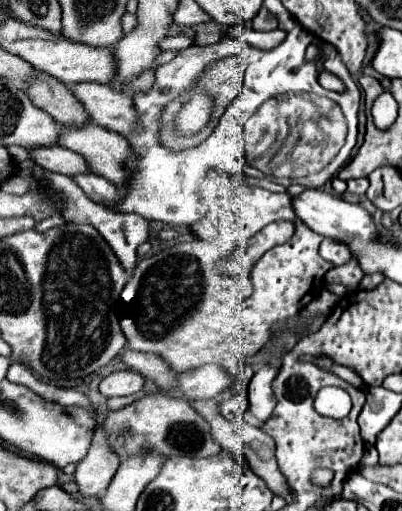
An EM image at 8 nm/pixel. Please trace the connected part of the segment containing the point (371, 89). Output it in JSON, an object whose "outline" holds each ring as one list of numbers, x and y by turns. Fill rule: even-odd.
{"outline":[[363,75,359,77,359,85,365,93,365,109,367,109,367,115,369,115,369,109,371,109,371,103,375,101,377,95,381,95,385,89,381,87,381,83,375,79,375,77,369,77,369,75]]}

